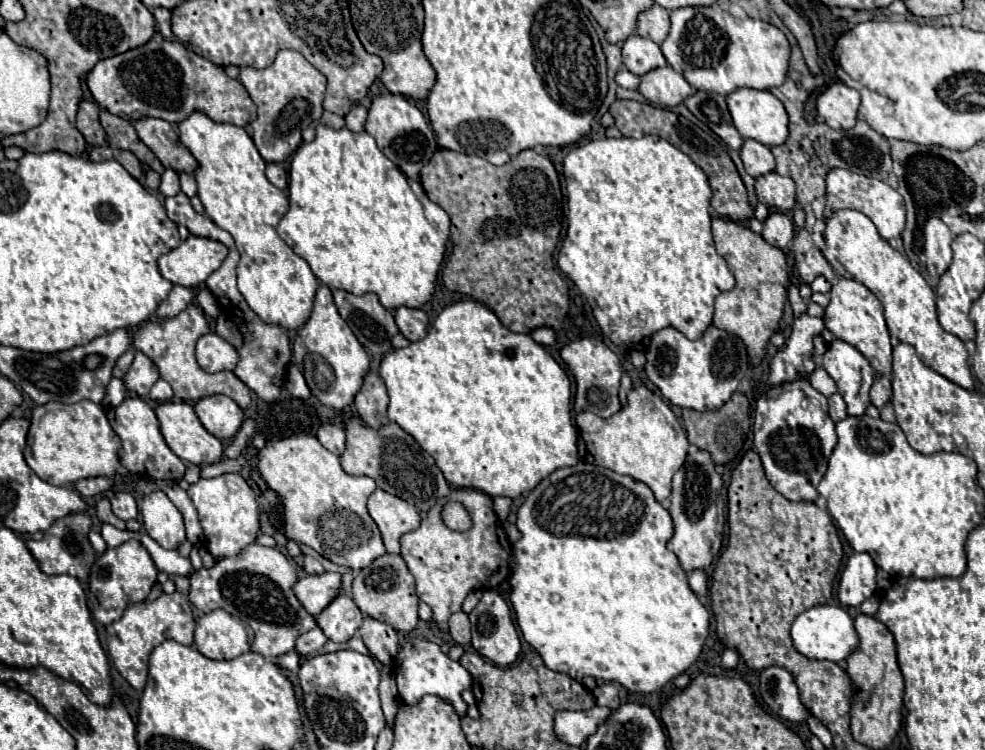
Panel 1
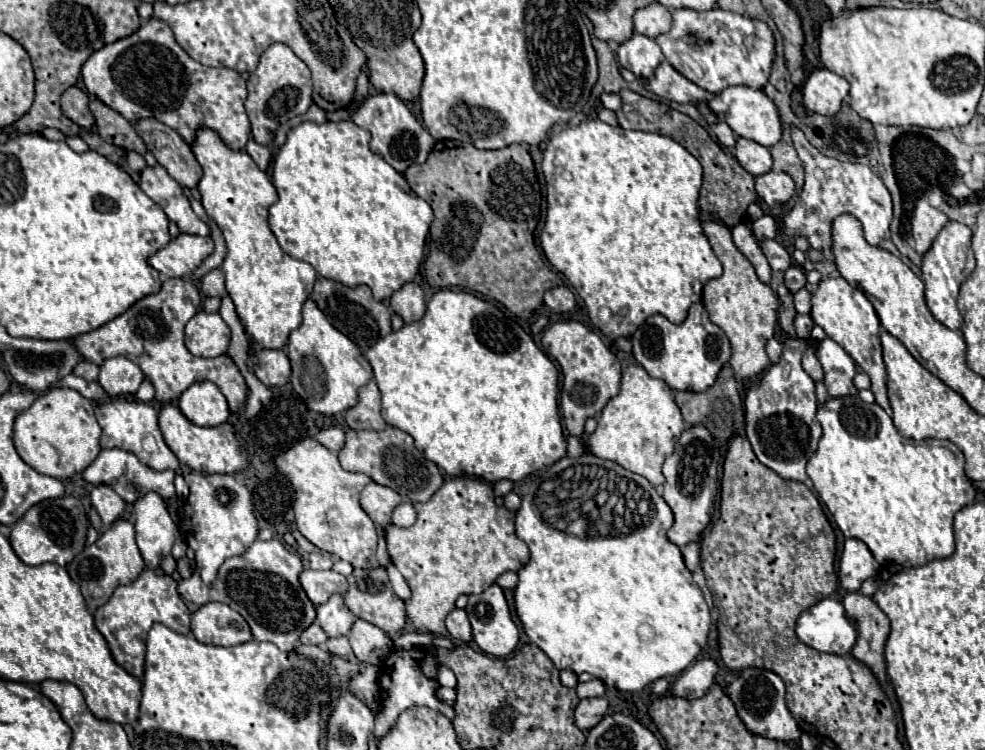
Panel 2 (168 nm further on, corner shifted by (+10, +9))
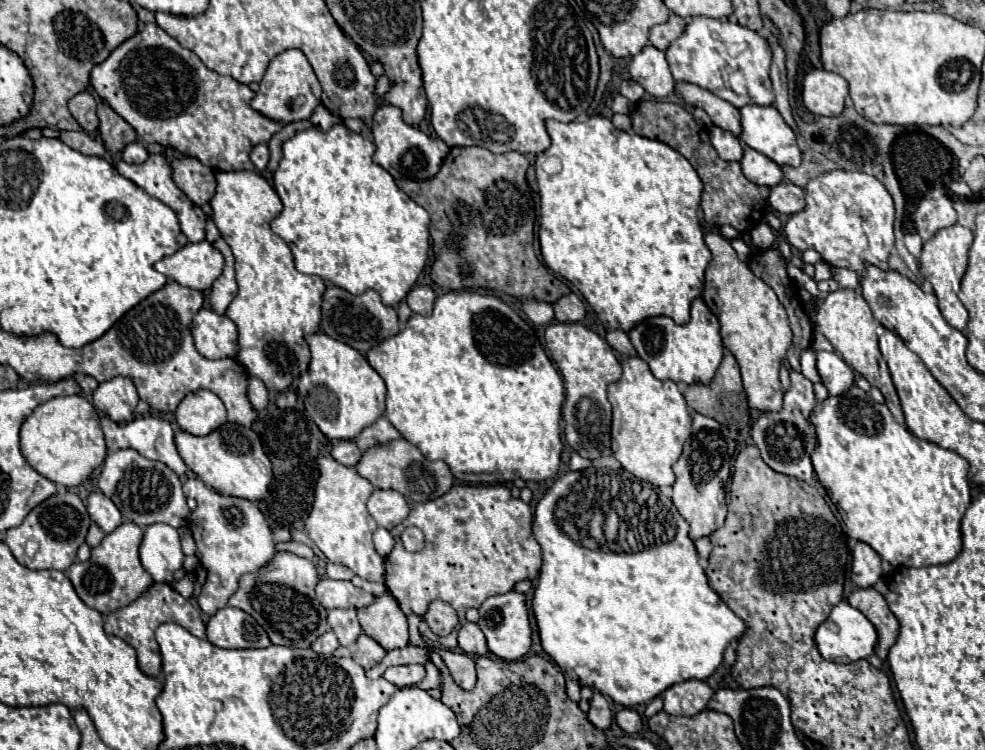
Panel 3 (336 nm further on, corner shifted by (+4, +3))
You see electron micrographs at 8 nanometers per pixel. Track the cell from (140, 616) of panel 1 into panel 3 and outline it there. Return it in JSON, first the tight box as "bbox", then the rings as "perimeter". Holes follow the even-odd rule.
{"bbox":[104,584,206,676],"perimeter":[[[152,584],[140,598],[136,598],[132,604],[118,608],[114,612],[110,612],[106,616],[104,622],[104,630],[108,634],[114,634],[122,640],[126,640],[138,656],[138,666],[146,676],[160,676],[160,668],[162,668],[162,660],[160,660],[160,648],[156,646],[154,640],[154,632],[162,622],[174,622],[180,624],[182,628],[186,628],[190,634],[206,638],[204,634],[204,622],[200,618],[200,612],[190,604],[190,600],[182,598],[170,584]]]}

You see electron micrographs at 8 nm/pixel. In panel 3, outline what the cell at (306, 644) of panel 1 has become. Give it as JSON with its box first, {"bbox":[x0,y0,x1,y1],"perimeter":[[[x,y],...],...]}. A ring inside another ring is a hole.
{"bbox":[312,630,340,656],"perimeter":[[[328,630],[328,632],[322,634],[320,638],[316,638],[316,642],[312,642],[312,650],[318,652],[318,654],[324,654],[324,656],[330,656],[338,646],[340,646],[340,644],[338,644],[336,636],[332,634],[332,630]]]}

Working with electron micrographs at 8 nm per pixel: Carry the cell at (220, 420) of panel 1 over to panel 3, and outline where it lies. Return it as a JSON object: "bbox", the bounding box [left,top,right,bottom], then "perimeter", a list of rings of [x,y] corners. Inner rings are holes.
{"bbox":[176,390,226,436],"perimeter":[[[196,390],[180,402],[176,420],[182,430],[194,436],[206,436],[226,424],[226,406],[214,392]]]}

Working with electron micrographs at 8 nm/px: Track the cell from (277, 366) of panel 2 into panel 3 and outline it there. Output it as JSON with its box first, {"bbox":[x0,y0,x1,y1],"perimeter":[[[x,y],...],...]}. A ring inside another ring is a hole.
{"bbox":[248,376,268,410],"perimeter":[[[250,376],[250,380],[248,380],[248,398],[256,410],[262,410],[262,406],[268,404],[268,388],[256,376]]]}

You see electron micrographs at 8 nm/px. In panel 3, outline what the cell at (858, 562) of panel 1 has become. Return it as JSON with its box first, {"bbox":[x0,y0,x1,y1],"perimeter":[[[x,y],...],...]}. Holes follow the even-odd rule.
{"bbox":[852,542,882,588],"perimeter":[[[858,542],[852,552],[852,582],[860,588],[874,586],[882,576],[880,556],[872,546]]]}

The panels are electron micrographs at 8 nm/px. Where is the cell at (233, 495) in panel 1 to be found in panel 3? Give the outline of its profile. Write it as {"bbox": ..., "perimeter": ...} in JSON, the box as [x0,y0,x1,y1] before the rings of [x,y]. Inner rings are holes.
{"bbox":[184,472,276,616],"perimeter":[[[188,472],[186,476],[184,490],[186,496],[194,496],[198,504],[196,510],[190,514],[188,526],[196,540],[196,556],[206,568],[206,584],[194,598],[202,612],[212,616],[216,610],[226,606],[228,598],[236,592],[238,578],[242,574],[258,570],[260,566],[264,566],[264,562],[268,562],[268,558],[272,558],[272,554],[276,554],[274,538],[256,502],[236,496],[222,496],[216,490],[208,488],[192,472]]]}

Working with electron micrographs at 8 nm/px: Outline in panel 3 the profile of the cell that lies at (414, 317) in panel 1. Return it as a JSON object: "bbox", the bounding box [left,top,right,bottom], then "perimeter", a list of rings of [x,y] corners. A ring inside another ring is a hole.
{"bbox":[406,286,436,316],"perimeter":[[[414,286],[406,296],[406,302],[408,302],[410,310],[414,314],[420,314],[420,316],[432,314],[434,300],[436,300],[436,294],[430,286]]]}

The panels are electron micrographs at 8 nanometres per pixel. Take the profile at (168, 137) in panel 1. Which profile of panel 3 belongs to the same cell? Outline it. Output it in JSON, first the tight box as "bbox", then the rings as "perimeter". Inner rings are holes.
{"bbox":[164,146,216,206],"perimeter":[[[166,146],[164,148],[164,158],[172,168],[172,178],[192,202],[202,206],[204,202],[210,202],[214,190],[216,190],[216,180],[214,180],[214,170],[206,168],[200,160],[190,158],[182,154],[180,150]]]}

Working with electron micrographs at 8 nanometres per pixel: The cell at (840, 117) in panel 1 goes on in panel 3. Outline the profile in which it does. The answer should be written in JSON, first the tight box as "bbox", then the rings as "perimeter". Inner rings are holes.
{"bbox":[802,70,848,116],"perimeter":[[[810,70],[802,84],[804,106],[818,116],[840,116],[848,96],[848,82],[826,70]]]}

